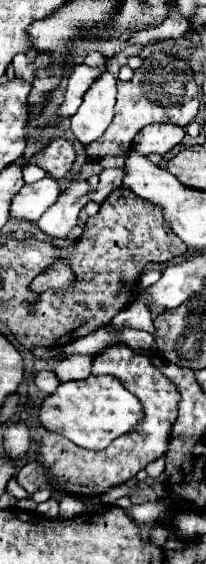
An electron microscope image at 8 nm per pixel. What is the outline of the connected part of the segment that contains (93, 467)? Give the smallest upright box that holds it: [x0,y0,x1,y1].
[37,343,179,497]

